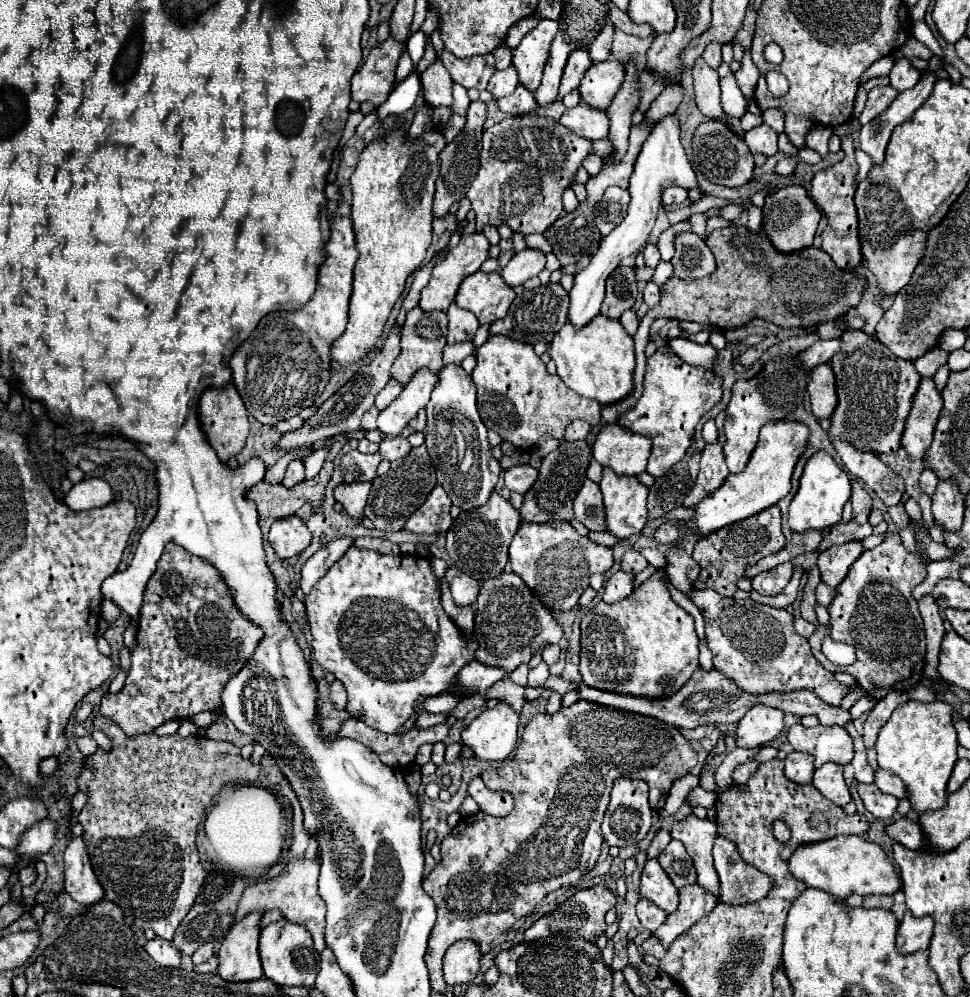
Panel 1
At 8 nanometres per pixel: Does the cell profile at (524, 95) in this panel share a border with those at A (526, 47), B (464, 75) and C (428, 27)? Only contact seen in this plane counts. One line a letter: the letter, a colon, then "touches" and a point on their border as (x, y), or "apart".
A: touches (526, 87)
B: apart
C: apart

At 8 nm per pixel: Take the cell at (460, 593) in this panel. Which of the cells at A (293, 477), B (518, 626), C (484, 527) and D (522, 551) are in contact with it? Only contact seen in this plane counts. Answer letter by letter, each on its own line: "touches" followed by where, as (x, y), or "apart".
A: apart
B: touches (478, 593)
C: touches (467, 573)
D: apart

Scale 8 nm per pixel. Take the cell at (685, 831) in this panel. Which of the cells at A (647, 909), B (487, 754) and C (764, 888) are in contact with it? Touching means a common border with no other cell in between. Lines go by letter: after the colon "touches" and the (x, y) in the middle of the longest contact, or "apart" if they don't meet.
A: apart
B: apart
C: touches (714, 866)

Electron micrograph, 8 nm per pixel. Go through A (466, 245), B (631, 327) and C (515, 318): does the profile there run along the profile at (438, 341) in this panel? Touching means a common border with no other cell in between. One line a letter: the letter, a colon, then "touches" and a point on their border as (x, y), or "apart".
A: touches (430, 311)
B: apart
C: apart

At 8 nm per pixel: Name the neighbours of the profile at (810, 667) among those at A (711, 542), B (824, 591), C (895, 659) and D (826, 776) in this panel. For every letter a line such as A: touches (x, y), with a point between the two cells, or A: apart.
A: touches (714, 591)
B: apart
C: touches (817, 659)
D: apart

